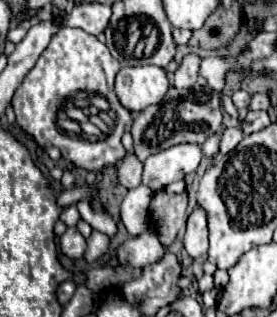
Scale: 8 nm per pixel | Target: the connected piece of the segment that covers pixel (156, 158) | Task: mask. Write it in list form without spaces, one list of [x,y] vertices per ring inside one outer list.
[[[181,143],[177,147],[153,153],[145,159],[141,183],[149,189],[161,189],[173,181],[181,181],[185,175],[195,173],[201,157],[201,147],[191,143]]]

